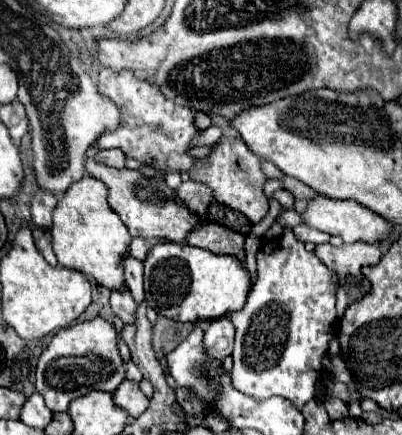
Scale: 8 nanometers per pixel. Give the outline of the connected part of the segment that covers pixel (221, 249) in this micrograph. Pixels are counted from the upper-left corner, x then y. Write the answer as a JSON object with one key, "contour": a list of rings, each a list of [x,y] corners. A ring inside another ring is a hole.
{"contour":[[[208,219],[200,221],[190,233],[186,243],[202,249],[210,249],[218,255],[236,255],[244,259],[244,235],[226,227],[212,223]]]}

